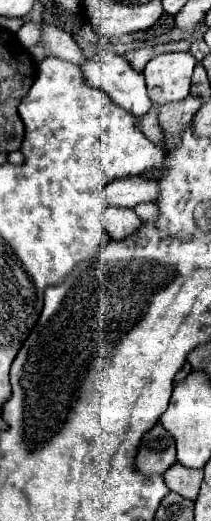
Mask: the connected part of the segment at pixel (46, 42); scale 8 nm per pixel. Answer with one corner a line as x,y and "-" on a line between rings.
44,22
40,26
42,26
40,42
28,50
36,64
48,56
56,56
56,58
72,62
72,64
80,64
84,60
78,44
66,30
54,26
54,24
44,24

